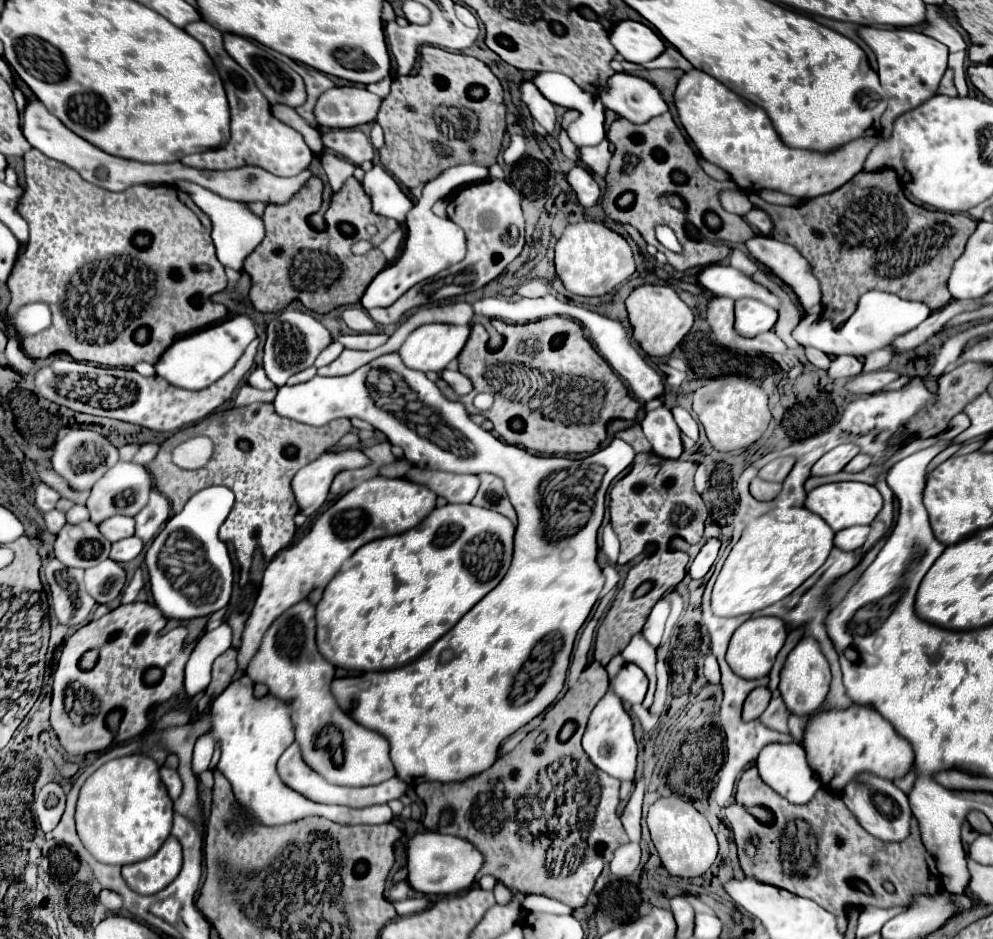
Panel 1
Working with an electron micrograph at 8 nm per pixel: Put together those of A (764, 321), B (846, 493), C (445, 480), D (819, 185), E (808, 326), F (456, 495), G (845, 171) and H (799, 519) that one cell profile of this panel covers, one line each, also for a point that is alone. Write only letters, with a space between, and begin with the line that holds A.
A
B
C F
D G
E
H

